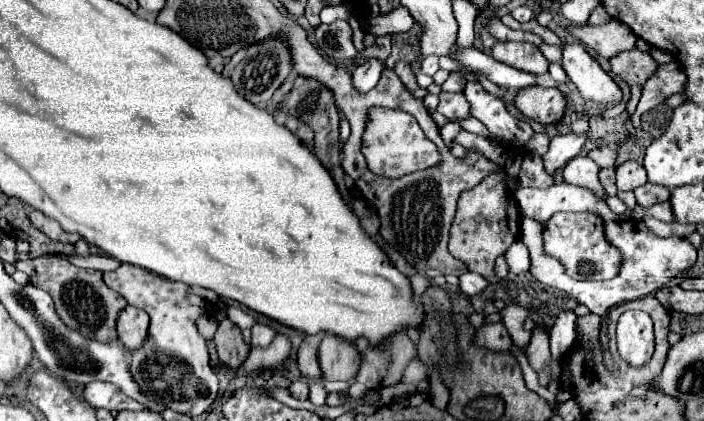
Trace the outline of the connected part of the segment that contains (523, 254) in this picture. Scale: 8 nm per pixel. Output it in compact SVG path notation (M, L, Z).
M515 240L515 244L505 252L505 260L509 266L509 274L515 274L515 276L525 274L531 266L529 250L525 248L525 244L521 240Z

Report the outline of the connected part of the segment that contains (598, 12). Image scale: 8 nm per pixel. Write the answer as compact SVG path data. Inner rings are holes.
M597 6L591 16L589 16L589 24L591 26L601 26L601 24L607 24L611 20L611 16L607 14L607 10L603 6Z

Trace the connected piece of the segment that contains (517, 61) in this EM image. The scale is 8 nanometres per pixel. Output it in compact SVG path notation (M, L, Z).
M497 42L493 46L493 58L529 74L547 74L549 62L541 50L533 44L521 42Z

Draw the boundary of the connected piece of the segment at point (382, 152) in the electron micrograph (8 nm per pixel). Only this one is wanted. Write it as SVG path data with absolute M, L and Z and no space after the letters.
M377 108L369 112L369 124L363 136L363 154L367 158L369 170L385 178L401 178L409 172L437 166L441 160L437 146L423 136L423 130L413 116L401 110L383 110L383 114L379 110L377 114Z

